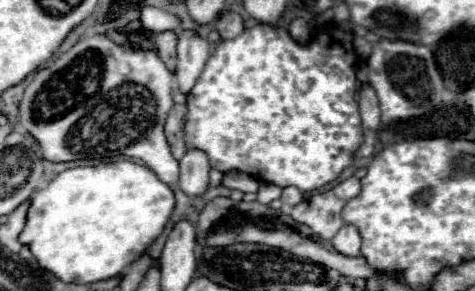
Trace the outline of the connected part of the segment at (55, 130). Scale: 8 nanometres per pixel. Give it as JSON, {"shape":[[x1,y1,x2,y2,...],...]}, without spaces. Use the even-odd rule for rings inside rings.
{"shape":[[105,35,77,41,49,67,37,71,19,101,19,123,23,131,39,141,47,161,113,159,121,155,141,159,157,177,175,185,179,161,171,155,165,139,165,119,173,101,175,77,151,51,129,51,129,43,115,45]]}

